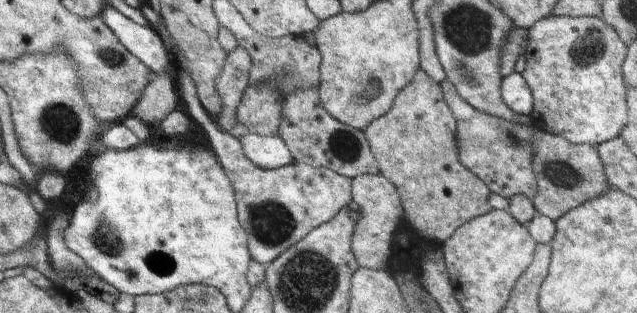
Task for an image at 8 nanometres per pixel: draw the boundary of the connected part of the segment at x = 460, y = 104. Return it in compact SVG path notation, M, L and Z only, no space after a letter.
M443 80L440 86L445 103L456 121L457 155L461 164L481 178L491 193L507 199L521 194L533 200L538 188L533 171L533 134L538 130L533 124L517 124L472 108L447 80Z

